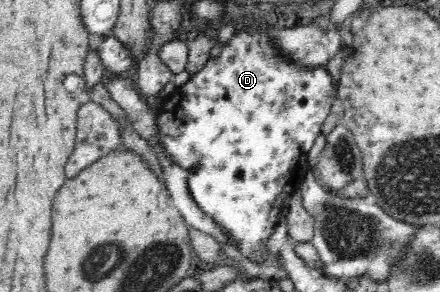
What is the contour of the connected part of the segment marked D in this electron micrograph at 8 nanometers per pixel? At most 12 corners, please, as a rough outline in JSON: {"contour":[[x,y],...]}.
{"contour":[[252,24],[158,110],[155,140],[248,262],[338,97]]}

